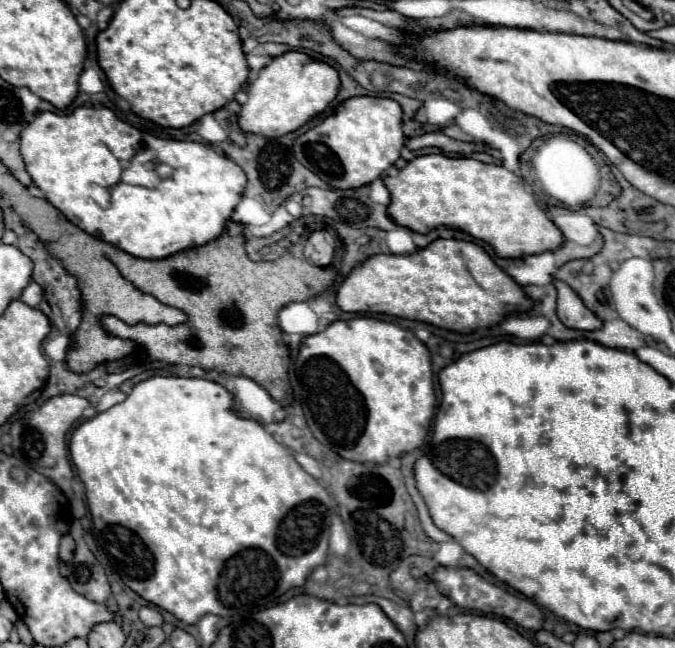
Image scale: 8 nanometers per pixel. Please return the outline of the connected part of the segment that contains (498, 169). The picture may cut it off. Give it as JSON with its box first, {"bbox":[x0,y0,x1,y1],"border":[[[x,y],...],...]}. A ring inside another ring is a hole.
{"bbox":[383,154,563,258],"border":[[[427,154],[427,156],[417,156],[417,158],[413,158],[411,162],[407,162],[405,168],[399,170],[397,176],[387,176],[387,178],[383,178],[383,182],[385,182],[385,186],[387,186],[389,194],[391,194],[391,204],[387,206],[389,216],[391,216],[399,226],[405,226],[405,228],[409,228],[409,230],[413,230],[413,232],[427,234],[427,232],[431,232],[431,230],[437,228],[437,226],[457,228],[457,230],[463,230],[463,232],[467,232],[469,236],[473,236],[473,238],[477,238],[477,240],[487,242],[487,244],[493,248],[493,252],[495,252],[497,256],[501,256],[501,258],[521,258],[521,256],[529,256],[529,254],[539,254],[539,252],[555,250],[555,248],[563,242],[563,234],[561,234],[559,228],[547,218],[545,210],[541,210],[541,208],[537,206],[535,196],[527,190],[527,186],[523,184],[523,180],[521,180],[519,176],[515,176],[513,172],[505,170],[501,164],[483,164],[483,162],[471,160],[471,158],[449,158],[449,156],[443,156],[443,154]]]}

